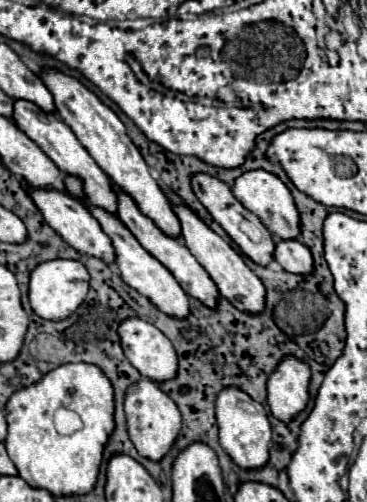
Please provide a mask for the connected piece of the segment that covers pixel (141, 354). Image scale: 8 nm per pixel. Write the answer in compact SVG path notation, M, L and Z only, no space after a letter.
M126 318L118 326L124 356L138 372L154 382L176 376L178 358L170 340L150 322L142 318Z

